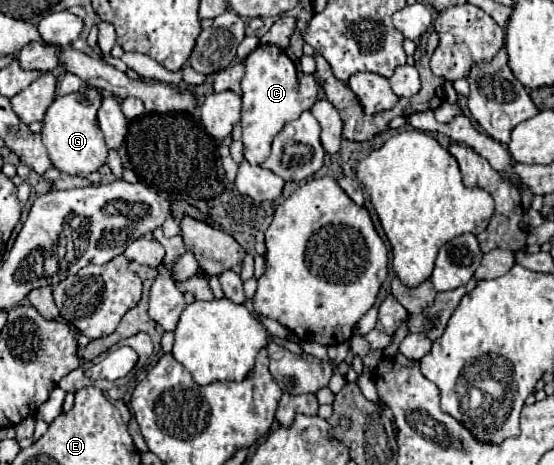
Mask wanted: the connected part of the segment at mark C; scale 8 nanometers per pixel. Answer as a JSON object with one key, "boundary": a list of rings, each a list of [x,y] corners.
{"boundary":[[[259,45],[245,57],[243,65],[243,155],[249,163],[259,165],[265,161],[265,157],[269,157],[273,137],[283,129],[283,125],[311,109],[311,105],[317,101],[319,87],[312,74],[304,74],[303,79],[297,79],[293,61],[283,49],[277,49],[277,45]]]}

